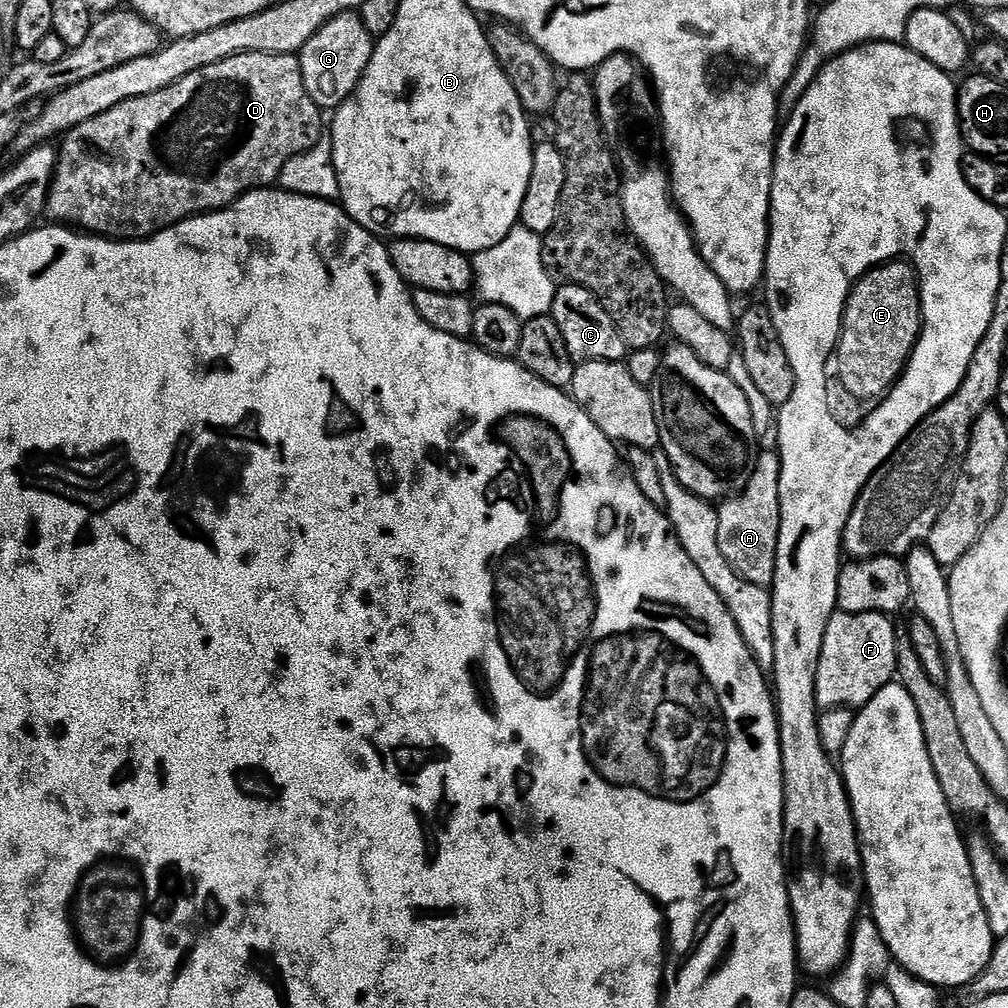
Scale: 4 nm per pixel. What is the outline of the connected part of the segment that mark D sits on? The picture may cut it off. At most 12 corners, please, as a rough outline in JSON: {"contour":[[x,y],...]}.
{"contour":[[243,52],[58,144],[44,212],[142,240],[322,139],[299,55]]}

